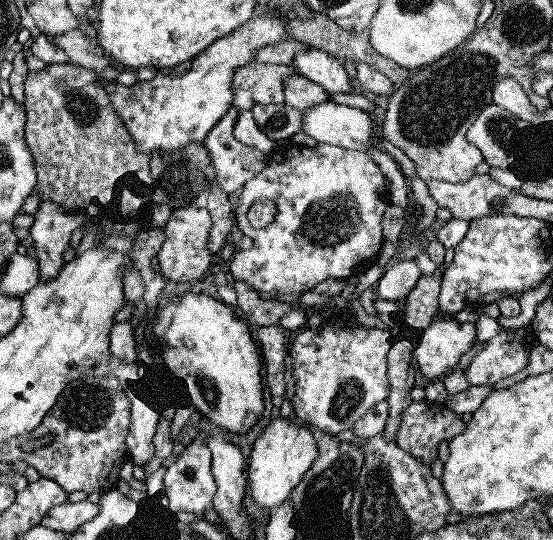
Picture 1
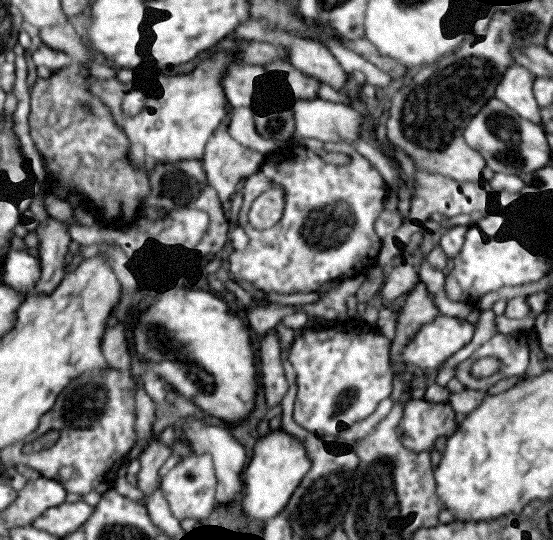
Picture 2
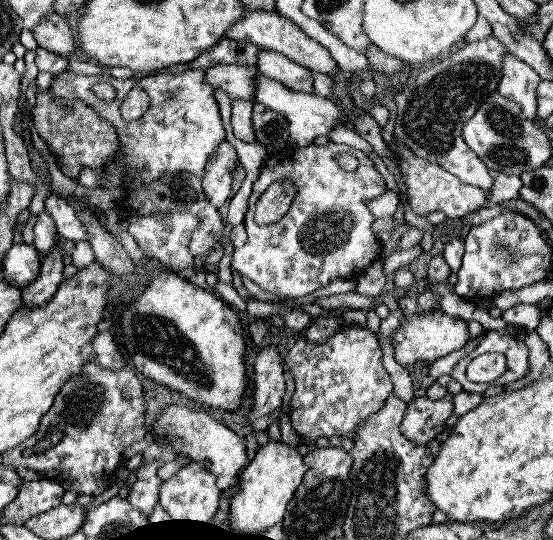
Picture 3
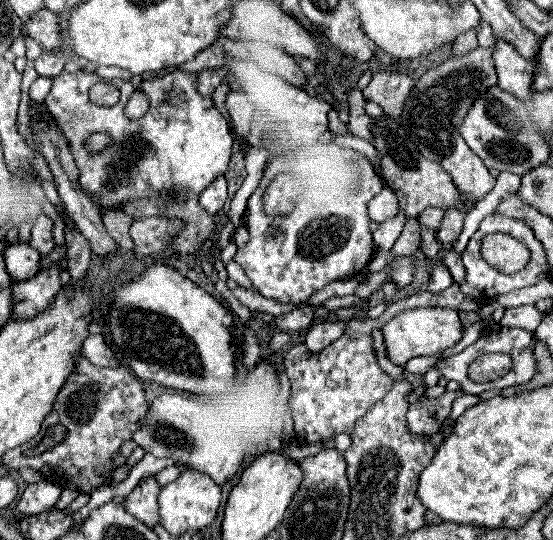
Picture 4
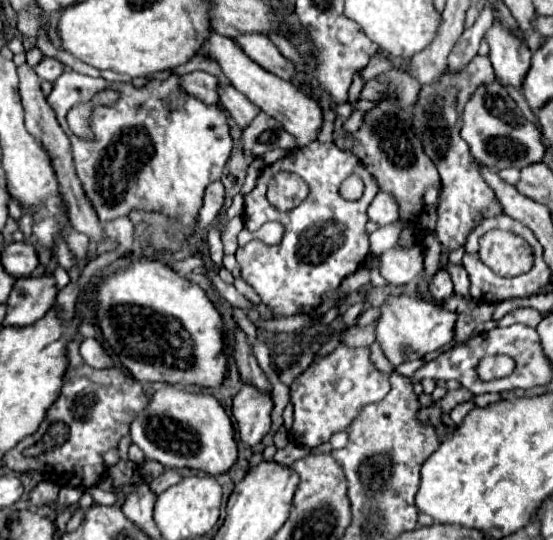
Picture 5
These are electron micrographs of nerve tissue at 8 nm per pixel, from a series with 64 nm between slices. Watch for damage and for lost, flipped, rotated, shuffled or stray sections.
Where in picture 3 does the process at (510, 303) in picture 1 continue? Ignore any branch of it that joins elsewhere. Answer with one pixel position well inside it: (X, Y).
(527, 316)

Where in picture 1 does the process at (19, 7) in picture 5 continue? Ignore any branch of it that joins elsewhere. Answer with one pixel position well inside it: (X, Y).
(50, 11)

